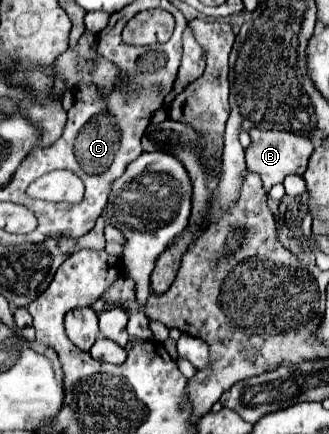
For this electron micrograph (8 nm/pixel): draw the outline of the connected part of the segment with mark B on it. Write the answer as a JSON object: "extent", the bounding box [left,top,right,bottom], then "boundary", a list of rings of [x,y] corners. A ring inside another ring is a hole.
{"extent":[245,129,313,191],"boundary":[[[251,129],[251,145],[245,151],[247,157],[247,169],[257,173],[263,179],[265,191],[269,191],[273,185],[283,183],[287,175],[303,175],[309,163],[309,157],[313,153],[313,143],[307,137],[289,133],[289,131],[267,131],[267,129]]]}

